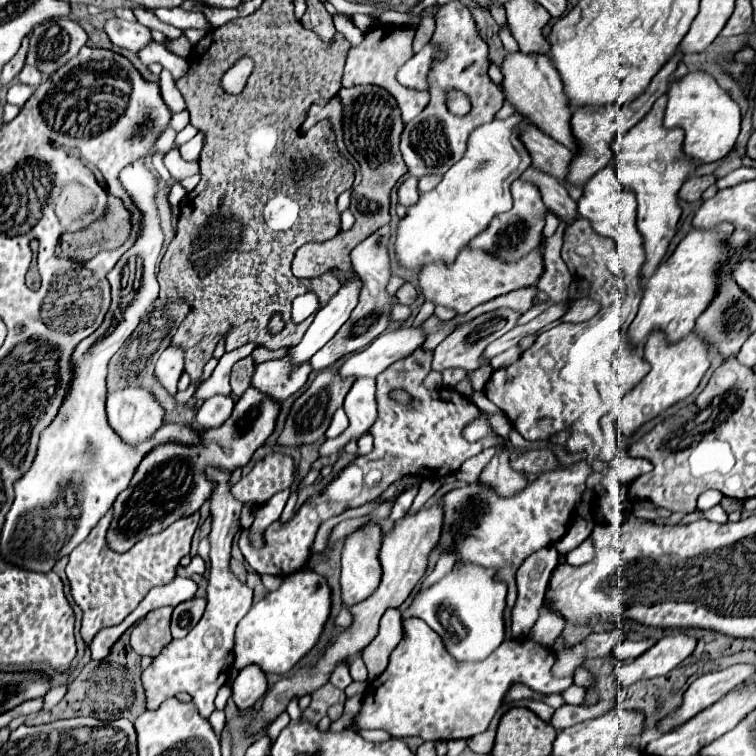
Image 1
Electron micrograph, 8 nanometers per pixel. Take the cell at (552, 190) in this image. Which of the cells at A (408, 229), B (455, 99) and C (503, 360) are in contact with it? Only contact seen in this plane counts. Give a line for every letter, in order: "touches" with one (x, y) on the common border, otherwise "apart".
A: touches (525, 170)
B: apart
C: apart

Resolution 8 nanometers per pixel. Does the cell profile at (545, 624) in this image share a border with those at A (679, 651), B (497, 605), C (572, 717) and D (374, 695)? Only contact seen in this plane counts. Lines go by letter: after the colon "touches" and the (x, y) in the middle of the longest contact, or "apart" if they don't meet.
A: apart
B: apart
C: apart
D: touches (539, 642)

